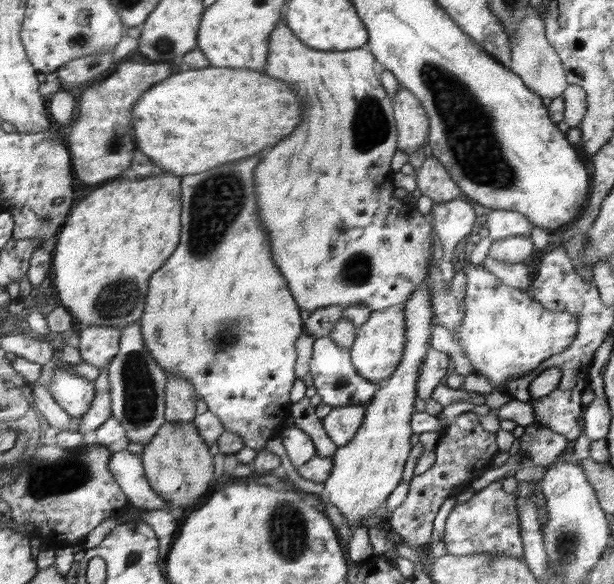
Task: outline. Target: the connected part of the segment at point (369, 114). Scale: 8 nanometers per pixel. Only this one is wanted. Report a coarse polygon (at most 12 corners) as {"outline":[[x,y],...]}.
{"outline":[[279,21],[264,72],[302,123],[254,169],[307,311],[409,300],[433,226],[393,187],[368,45]]}

